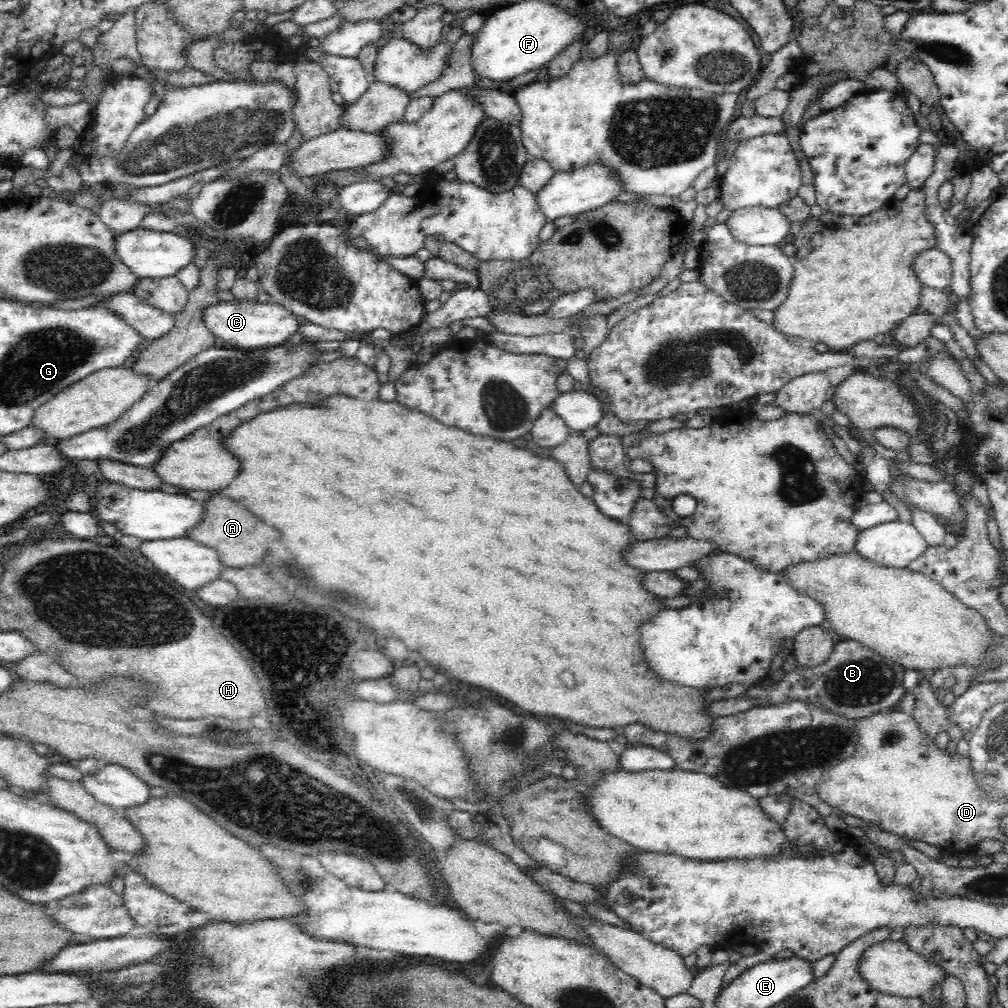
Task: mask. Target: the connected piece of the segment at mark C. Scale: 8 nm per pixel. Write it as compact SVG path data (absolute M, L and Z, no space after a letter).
M255 299L216 301L201 310L201 320L214 338L222 340L226 347L232 349L264 349L284 344L282 340L298 332L297 326L304 321L282 305L272 301L260 303Z

